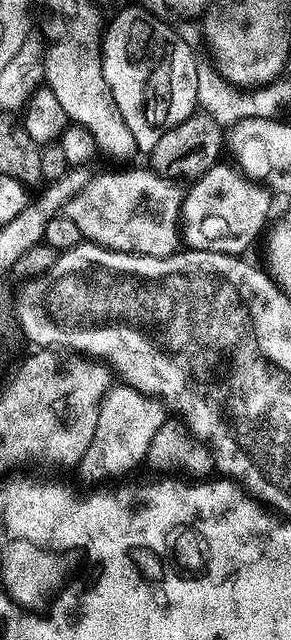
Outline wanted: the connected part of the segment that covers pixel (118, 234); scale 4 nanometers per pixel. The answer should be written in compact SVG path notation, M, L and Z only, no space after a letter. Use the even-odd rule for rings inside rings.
M149 167L103 173L99 177L92 176L87 187L69 201L64 216L75 219L86 242L115 249L118 253L170 257L183 245L181 189L178 182L160 177Z

